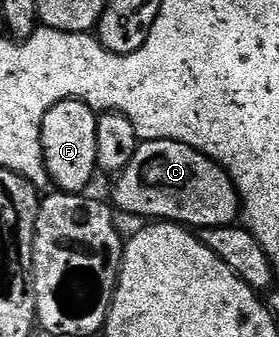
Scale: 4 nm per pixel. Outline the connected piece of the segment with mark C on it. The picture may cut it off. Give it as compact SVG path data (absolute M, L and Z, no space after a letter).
M178 141L141 142L130 165L115 179L111 202L128 215L145 215L148 221L167 221L192 229L231 227L242 211L236 186L224 168Z

